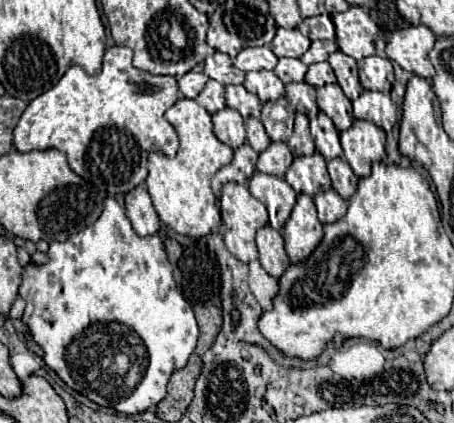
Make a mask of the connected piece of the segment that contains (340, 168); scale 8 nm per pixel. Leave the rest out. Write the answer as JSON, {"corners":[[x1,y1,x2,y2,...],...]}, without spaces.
{"corners":[[334,158,328,162,328,172,332,178,332,188,344,198,348,200,358,186,358,176,352,172,350,164,344,158]]}

